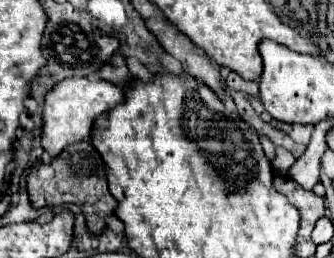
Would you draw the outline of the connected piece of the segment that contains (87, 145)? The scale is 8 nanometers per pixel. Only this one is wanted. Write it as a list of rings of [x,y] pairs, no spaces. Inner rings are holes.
[[[83,140],[83,142],[67,146],[63,154],[53,158],[51,166],[55,170],[55,176],[51,180],[41,180],[35,172],[27,176],[27,192],[29,192],[31,206],[43,208],[43,206],[61,206],[61,204],[73,202],[81,208],[87,220],[87,228],[93,234],[99,234],[105,228],[105,216],[113,214],[117,206],[117,200],[109,194],[107,178],[105,178],[105,164],[99,152],[93,148],[89,140]]]

